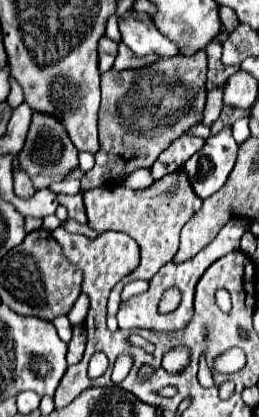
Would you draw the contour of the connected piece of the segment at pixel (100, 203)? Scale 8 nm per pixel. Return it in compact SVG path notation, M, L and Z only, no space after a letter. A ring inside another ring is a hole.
M178 168L166 174L162 180L156 180L146 190L130 190L130 188L118 188L118 186L100 186L98 190L86 190L84 204L86 204L86 216L88 216L90 228L94 228L96 232L104 232L104 230L126 232L140 246L138 268L130 272L128 276L124 276L110 292L108 316L114 316L120 306L120 292L128 282L138 278L150 280L166 262L172 260L172 256L178 250L180 230L190 220L190 216L200 208L202 200L198 198L198 194L194 194L194 188L190 186L186 172Z

